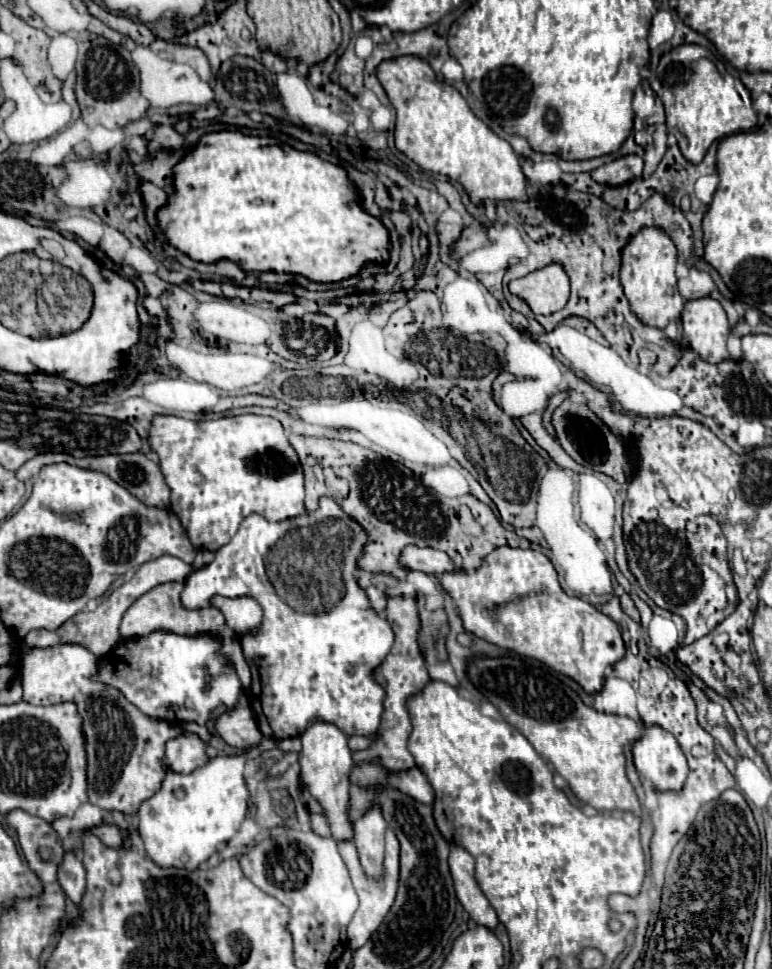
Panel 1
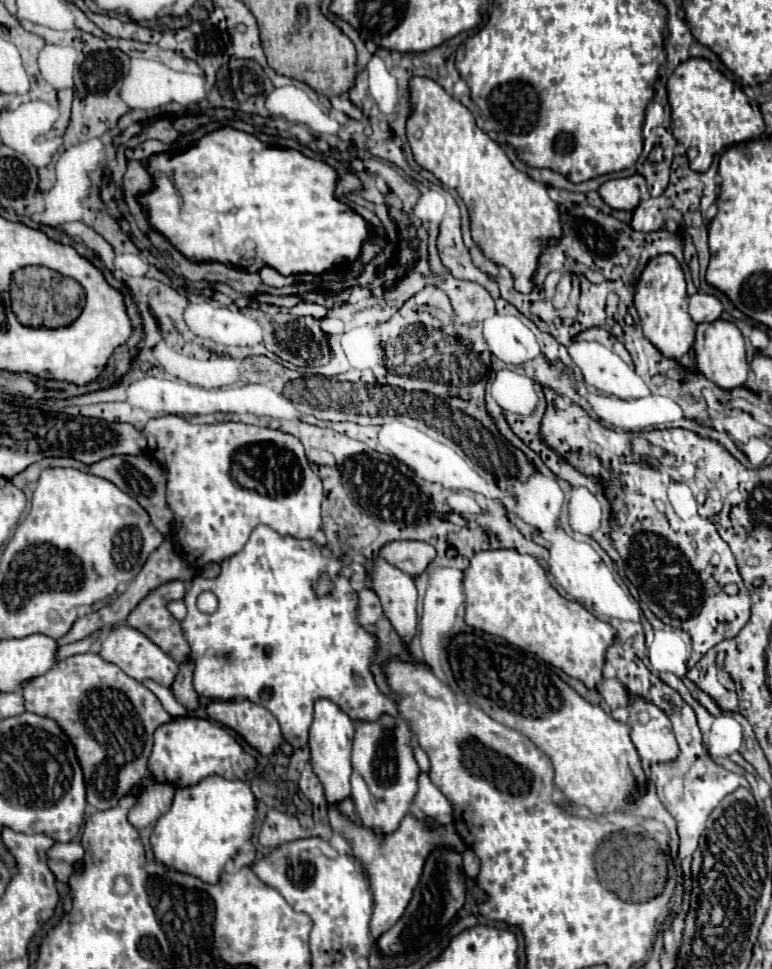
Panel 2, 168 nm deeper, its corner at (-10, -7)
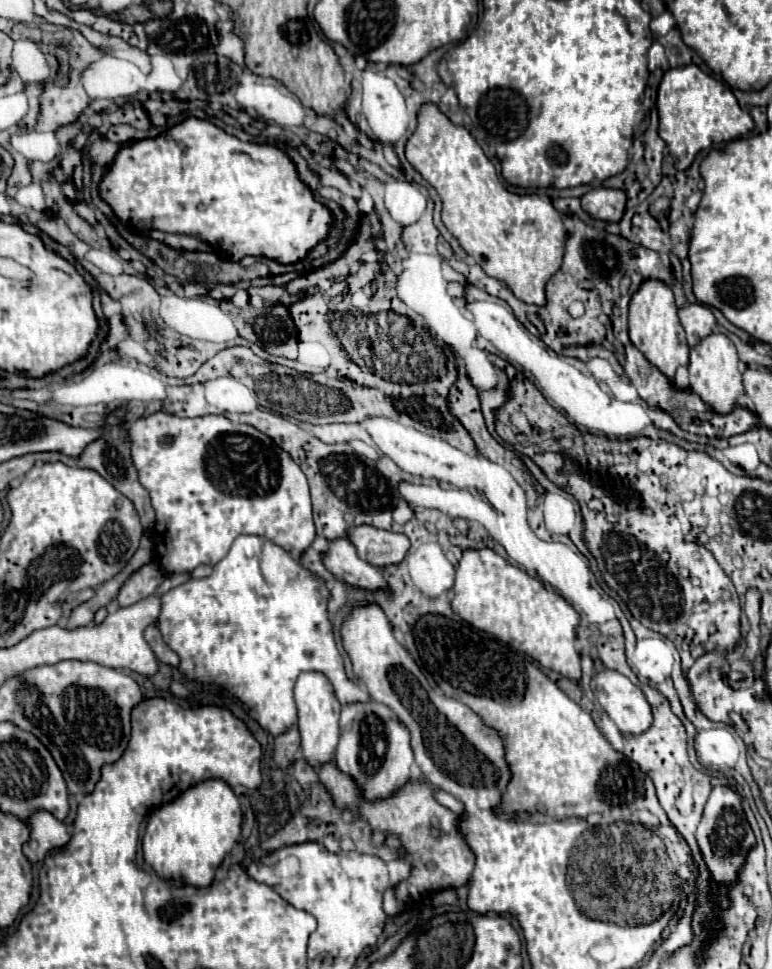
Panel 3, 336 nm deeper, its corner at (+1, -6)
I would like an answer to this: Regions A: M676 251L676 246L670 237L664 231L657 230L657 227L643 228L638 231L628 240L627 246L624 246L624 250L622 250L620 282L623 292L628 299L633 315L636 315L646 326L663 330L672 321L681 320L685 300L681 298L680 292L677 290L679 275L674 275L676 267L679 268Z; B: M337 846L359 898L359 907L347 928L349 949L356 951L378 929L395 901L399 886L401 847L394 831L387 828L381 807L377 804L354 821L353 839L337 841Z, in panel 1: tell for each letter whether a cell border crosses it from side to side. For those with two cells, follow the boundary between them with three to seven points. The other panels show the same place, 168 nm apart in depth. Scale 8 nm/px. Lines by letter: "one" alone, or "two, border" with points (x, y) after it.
A: one
B: two, border (387, 828), (384, 833), (383, 860), (378, 876), (371, 876), (361, 866), (353, 839)

